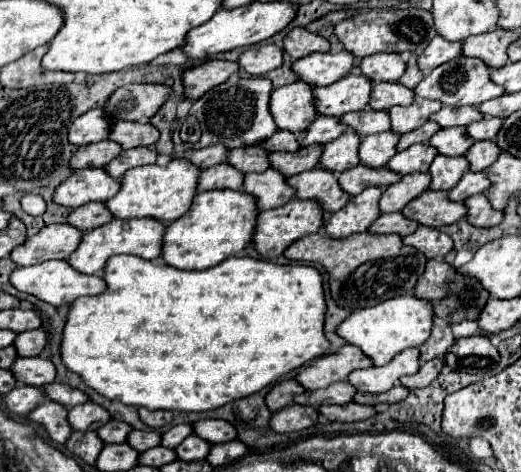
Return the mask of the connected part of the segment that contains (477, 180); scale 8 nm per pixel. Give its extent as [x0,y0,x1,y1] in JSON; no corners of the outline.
[450,172,492,202]

